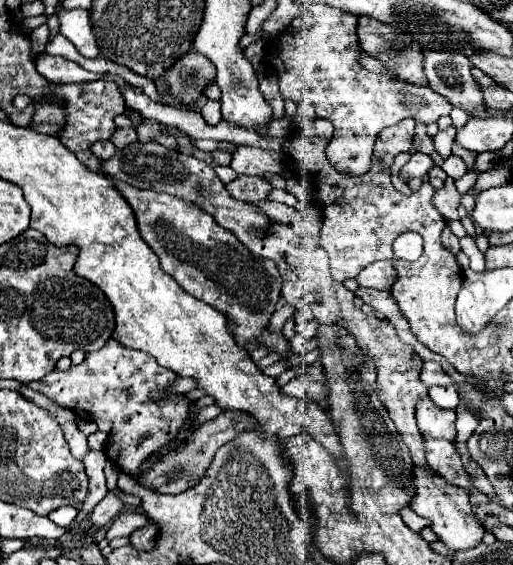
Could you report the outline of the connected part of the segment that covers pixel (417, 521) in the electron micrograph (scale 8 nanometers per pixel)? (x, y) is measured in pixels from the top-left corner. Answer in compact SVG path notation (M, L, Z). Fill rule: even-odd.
M410 507L400 509L400 511L398 511L398 515L400 515L400 517L404 517L406 525L408 525L410 529L414 529L414 531L422 531L424 527L428 527L428 525L430 525L430 523L426 523L426 519L424 519L424 517L418 517Z

